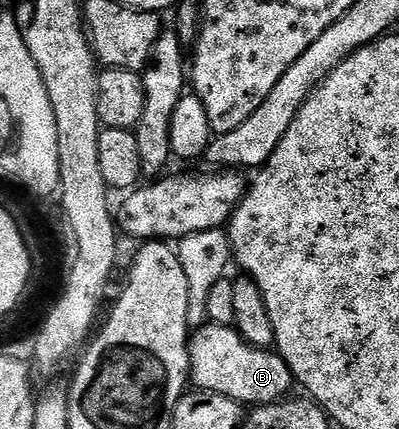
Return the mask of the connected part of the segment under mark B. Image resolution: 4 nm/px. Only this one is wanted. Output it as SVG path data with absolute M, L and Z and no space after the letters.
M208 323L192 330L189 338L189 375L198 390L227 395L243 407L275 405L294 392L293 373L273 349L256 349L228 325Z

